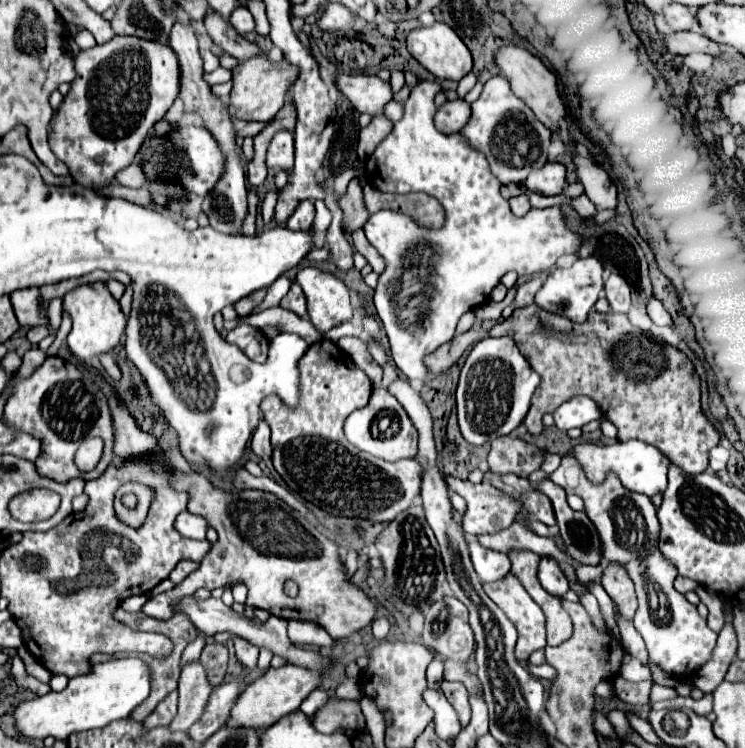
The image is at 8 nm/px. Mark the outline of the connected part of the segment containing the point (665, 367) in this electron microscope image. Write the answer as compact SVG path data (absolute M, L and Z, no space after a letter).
M528 305L524 309L516 309L508 319L502 323L496 323L492 331L482 331L480 329L470 329L462 335L456 335L452 341L440 345L434 353L424 357L424 365L430 375L448 371L470 347L472 343L480 341L482 337L510 337L516 341L520 347L520 353L528 359L532 369L540 375L540 385L532 395L532 407L524 419L524 425L530 433L538 435L542 431L542 415L552 413L558 405L564 401L576 397L576 395L586 395L596 405L600 407L602 415L612 421L618 427L618 441L630 441L630 439L640 439L644 443L656 445L666 457L680 467L686 475L698 475L708 467L708 451L720 443L720 433L716 427L708 421L708 417L702 413L700 407L700 377L692 365L692 361L676 347L654 339L650 333L634 327L626 315L620 313L608 313L600 315L596 311L590 311L588 321L584 325L574 323L566 317L544 313L538 305Z

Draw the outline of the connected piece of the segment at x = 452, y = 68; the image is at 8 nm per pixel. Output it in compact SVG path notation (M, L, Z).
M444 23L414 29L406 43L410 55L438 79L460 81L472 71L468 47Z

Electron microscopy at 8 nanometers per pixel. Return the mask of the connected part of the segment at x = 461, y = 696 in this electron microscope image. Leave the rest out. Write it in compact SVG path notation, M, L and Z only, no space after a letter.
M442 681L442 687L440 689L444 691L446 699L456 709L456 713L460 717L460 723L462 725L468 725L468 721L470 721L470 703L468 703L468 691L466 691L466 687L462 683Z

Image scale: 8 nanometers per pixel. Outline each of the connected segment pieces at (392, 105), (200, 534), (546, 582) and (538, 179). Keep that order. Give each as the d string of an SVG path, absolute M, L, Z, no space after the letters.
M390 101L390 103L386 105L386 109L384 109L384 115L386 115L388 119L392 119L392 121L400 121L402 115L404 115L404 107L402 107L400 103L396 103L396 101Z
M182 511L178 517L176 517L176 531L182 535L182 537L188 537L188 539L206 539L206 521L204 517L200 515L194 515L190 511Z
M542 557L542 559L540 559L538 579L540 579L542 587L544 587L550 595L564 595L564 593L570 589L564 571L560 569L560 565L558 565L552 557Z
M546 163L544 167L532 171L524 181L528 191L542 195L558 195L566 185L566 169L560 163Z

